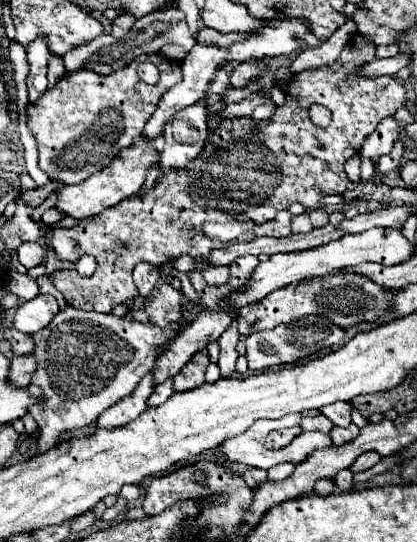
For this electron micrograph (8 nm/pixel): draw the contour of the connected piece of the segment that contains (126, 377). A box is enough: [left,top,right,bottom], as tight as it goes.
[29,308,175,454]

